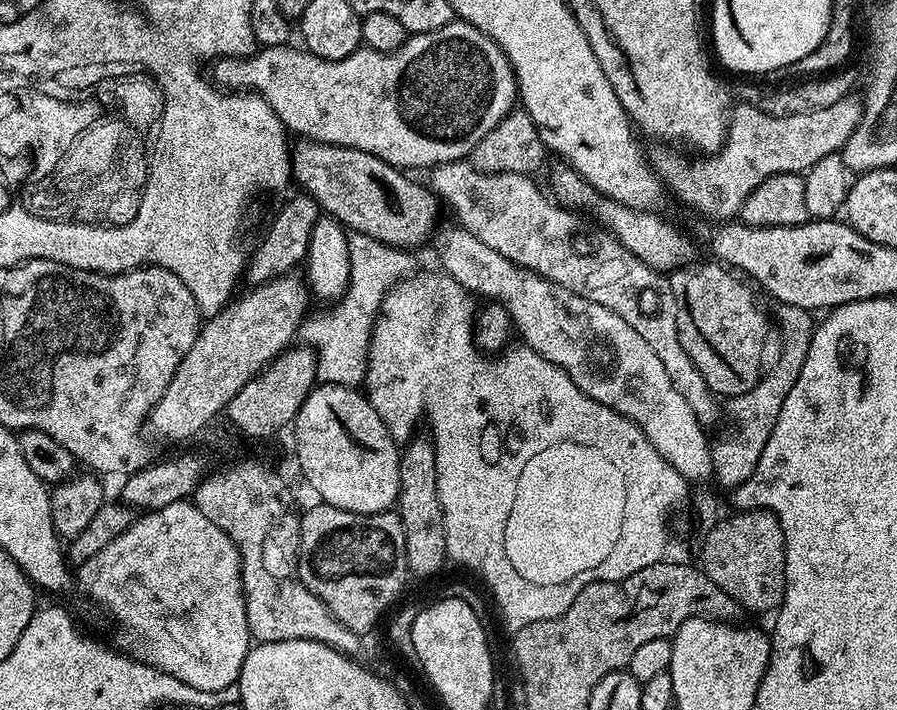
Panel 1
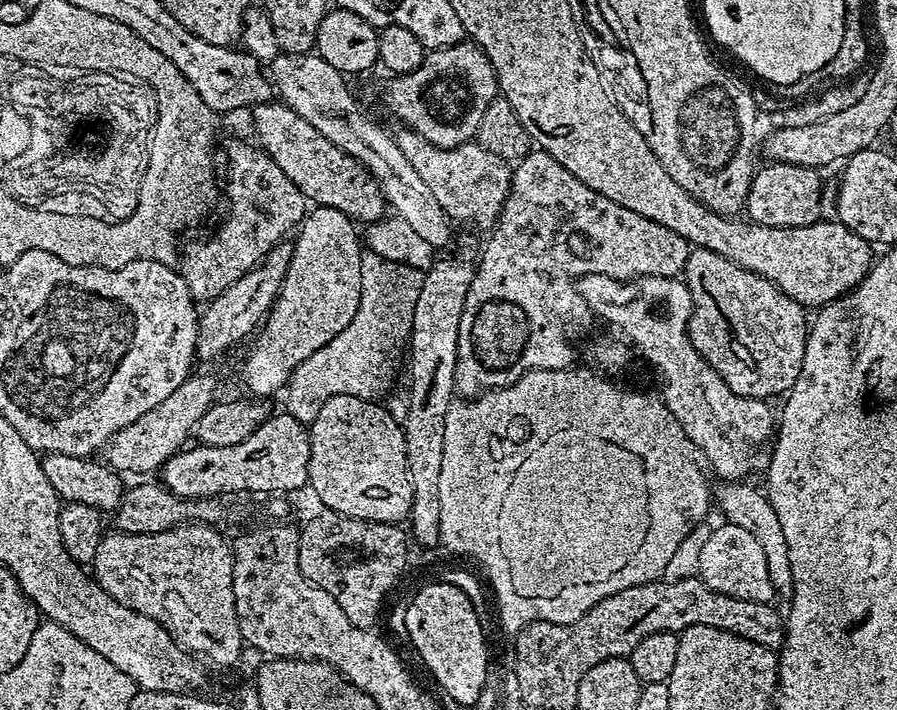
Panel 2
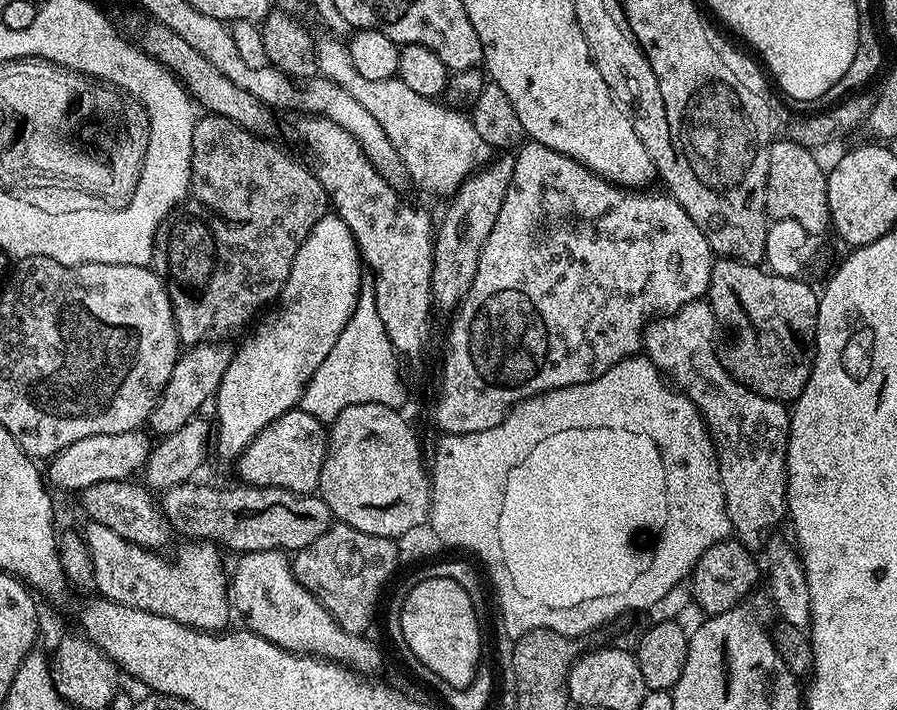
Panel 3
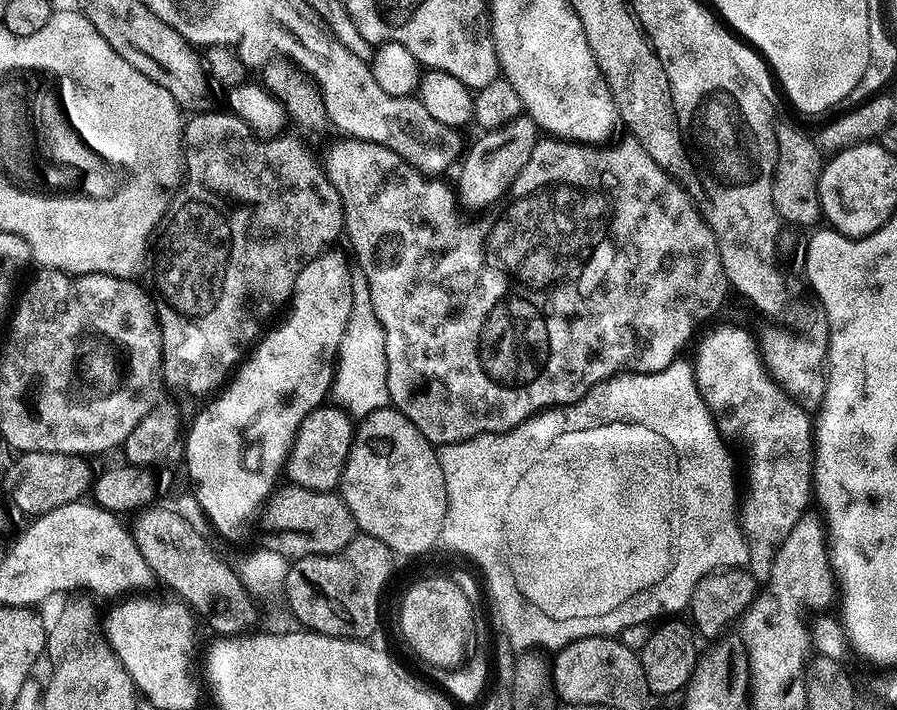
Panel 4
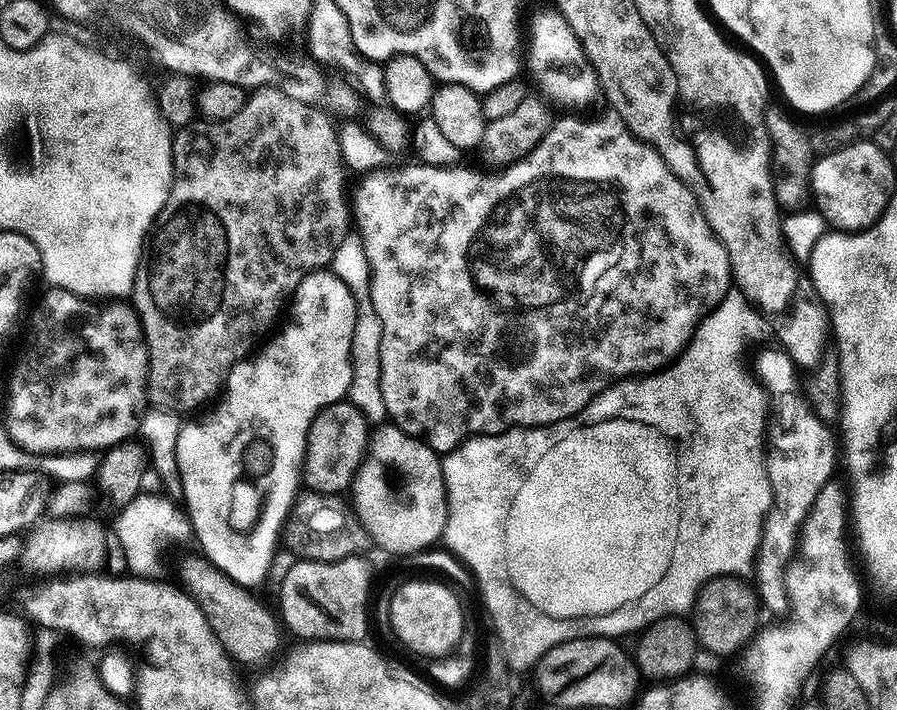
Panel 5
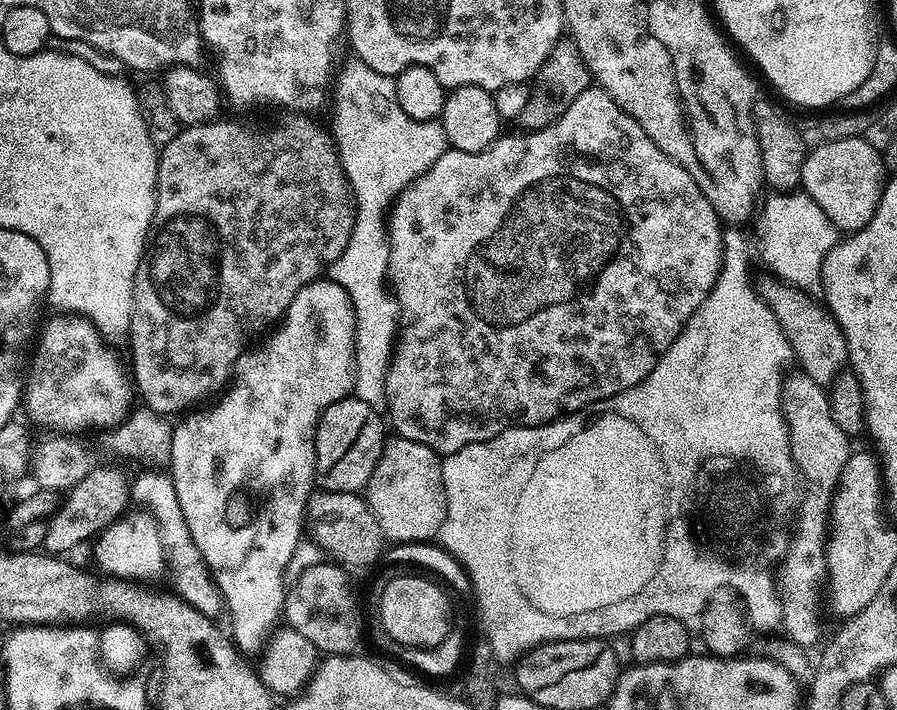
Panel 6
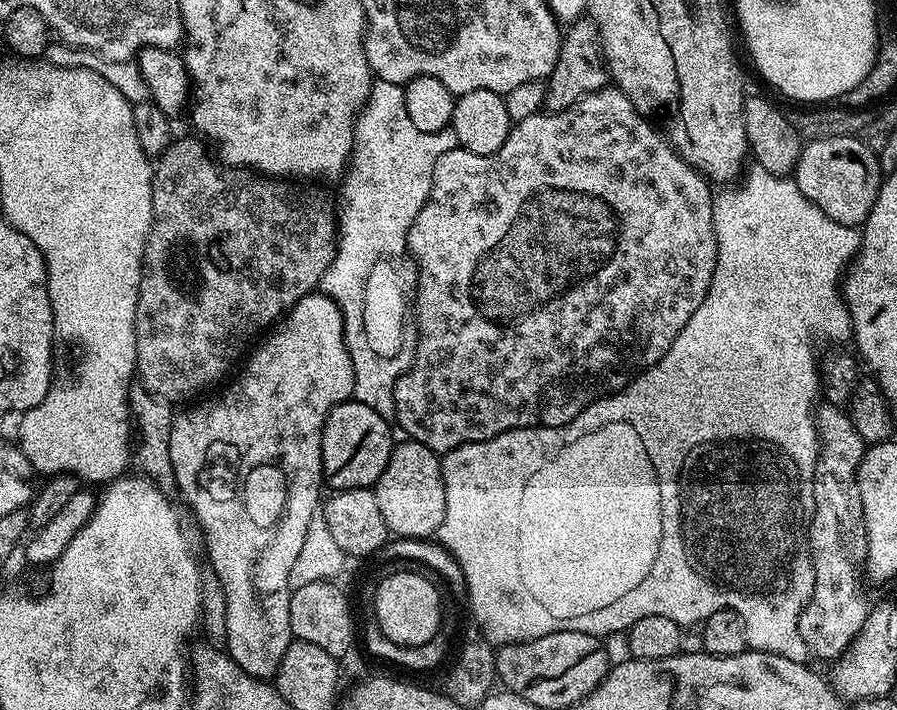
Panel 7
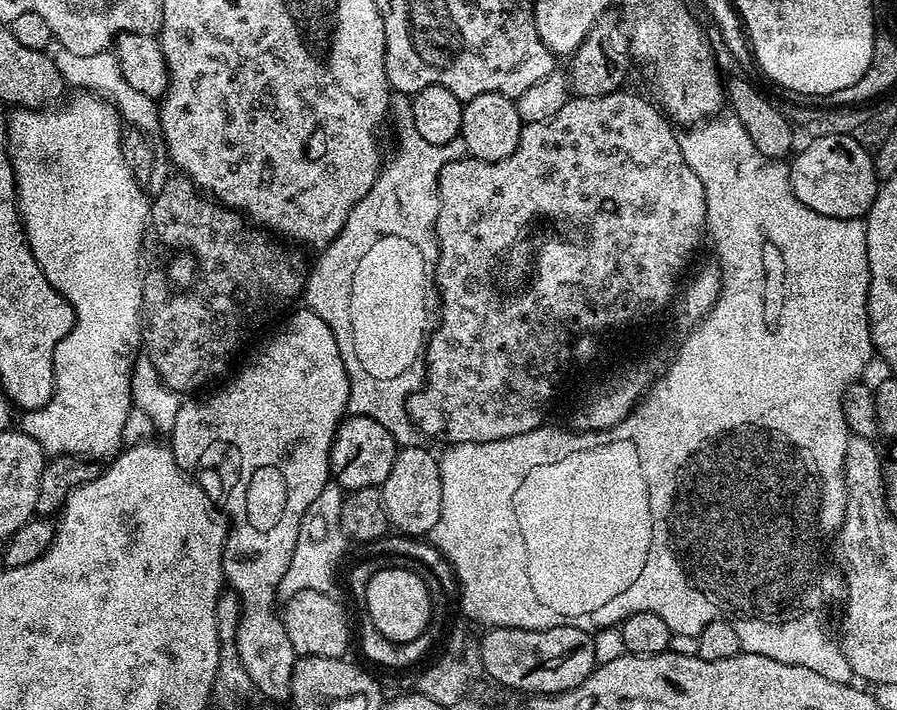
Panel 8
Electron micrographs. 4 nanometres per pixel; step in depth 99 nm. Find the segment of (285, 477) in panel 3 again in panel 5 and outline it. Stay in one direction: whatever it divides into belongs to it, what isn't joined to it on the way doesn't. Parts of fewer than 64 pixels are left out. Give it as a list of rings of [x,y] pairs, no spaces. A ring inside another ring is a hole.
[[[350,402],[326,406],[312,419],[304,450],[302,480],[313,492],[340,494],[351,485],[368,445],[370,421]]]

